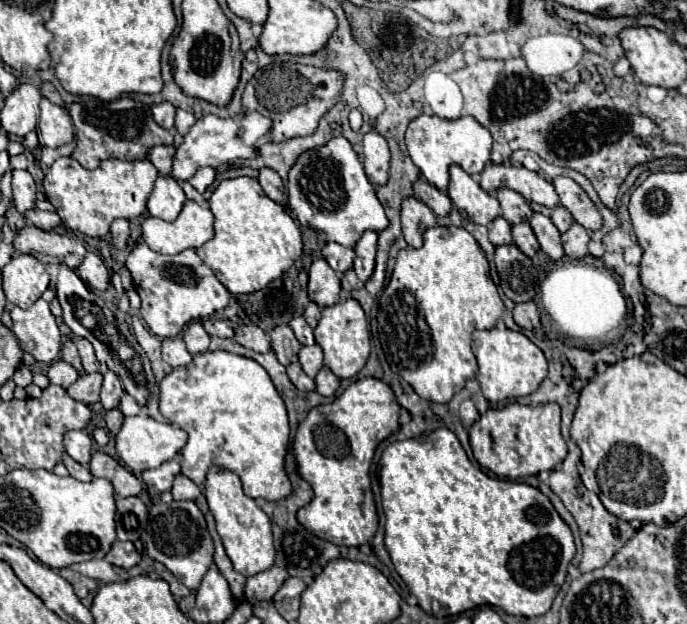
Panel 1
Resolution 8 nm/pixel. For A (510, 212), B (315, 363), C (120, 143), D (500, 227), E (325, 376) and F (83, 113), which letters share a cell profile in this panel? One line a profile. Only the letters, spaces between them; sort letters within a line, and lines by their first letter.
A
B
C F
D
E

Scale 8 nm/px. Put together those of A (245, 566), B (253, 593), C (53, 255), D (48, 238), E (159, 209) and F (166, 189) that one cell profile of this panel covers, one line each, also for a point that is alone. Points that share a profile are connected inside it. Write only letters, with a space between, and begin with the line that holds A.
A
B
C D
E F

